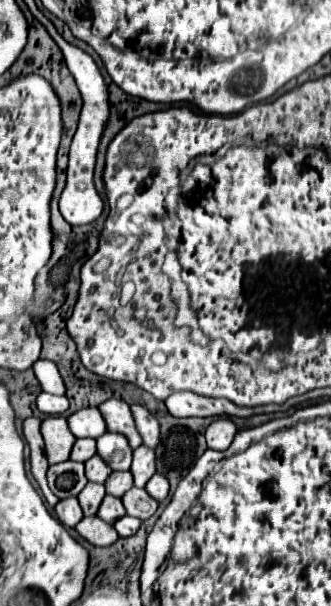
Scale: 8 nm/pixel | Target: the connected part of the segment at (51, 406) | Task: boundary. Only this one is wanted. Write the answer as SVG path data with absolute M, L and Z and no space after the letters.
M42 392L38 396L36 404L38 404L38 410L44 414L64 414L70 406L66 396L54 396L54 394L46 394L46 392Z

